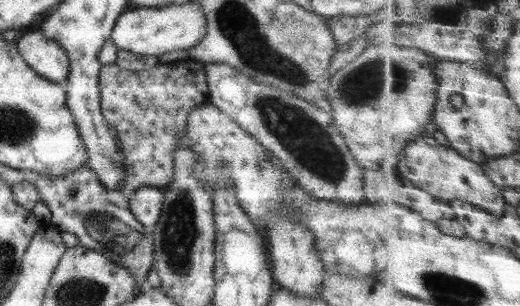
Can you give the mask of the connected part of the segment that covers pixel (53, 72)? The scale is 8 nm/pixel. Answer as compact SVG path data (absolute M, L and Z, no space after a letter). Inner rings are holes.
M36 30L22 35L16 47L24 61L38 75L62 84L67 79L71 59L58 42Z

